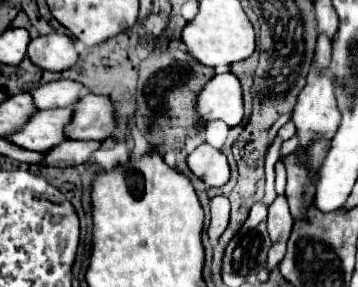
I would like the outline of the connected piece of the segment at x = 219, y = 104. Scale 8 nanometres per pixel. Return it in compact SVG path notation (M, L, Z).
M226 71L220 75L214 75L212 81L200 91L196 109L200 113L200 119L222 119L230 127L238 125L244 117L244 97L242 97L242 85L240 79Z

